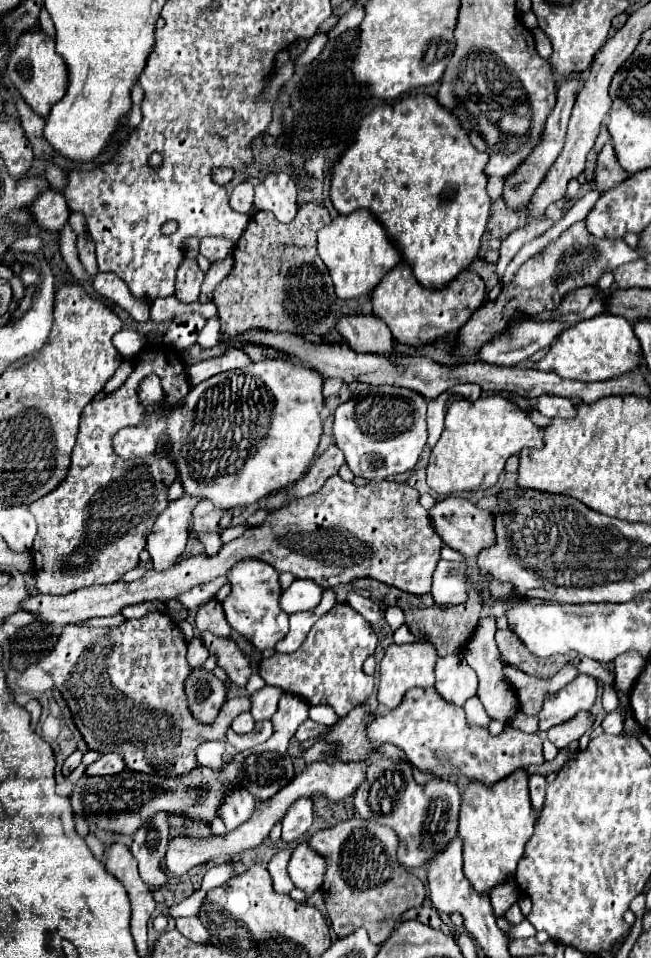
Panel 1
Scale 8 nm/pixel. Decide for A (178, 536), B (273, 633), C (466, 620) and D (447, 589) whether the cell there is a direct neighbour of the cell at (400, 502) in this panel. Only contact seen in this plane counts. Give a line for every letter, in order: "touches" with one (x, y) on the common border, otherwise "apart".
A: touches (168, 568)
B: touches (257, 560)
C: touches (409, 592)
D: touches (432, 575)

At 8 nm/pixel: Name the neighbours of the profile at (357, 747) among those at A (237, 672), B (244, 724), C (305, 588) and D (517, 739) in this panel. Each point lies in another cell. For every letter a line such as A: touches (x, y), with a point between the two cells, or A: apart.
A: apart
B: apart
C: apart
D: touches (367, 730)

